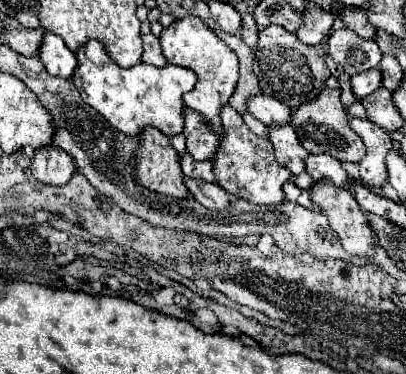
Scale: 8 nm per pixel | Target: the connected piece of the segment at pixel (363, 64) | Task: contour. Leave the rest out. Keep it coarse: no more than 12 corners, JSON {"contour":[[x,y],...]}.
{"contour":[[341,28],[329,52],[349,76],[377,68],[381,50]]}

